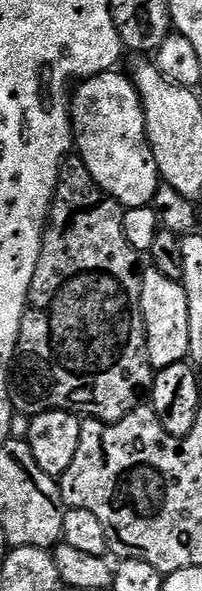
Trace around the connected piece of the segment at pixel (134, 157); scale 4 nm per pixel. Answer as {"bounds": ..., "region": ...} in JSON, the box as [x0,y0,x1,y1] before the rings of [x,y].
{"bounds":[70,69,162,212],"region":[[[110,69],[105,74],[96,74],[92,78],[85,78],[79,83],[80,86],[71,91],[70,94],[70,109],[72,111],[72,137],[74,139],[75,149],[78,151],[78,155],[81,161],[84,162],[85,168],[89,170],[90,176],[96,181],[97,185],[103,190],[104,194],[111,198],[115,198],[122,207],[127,208],[129,211],[136,212],[139,206],[144,206],[152,197],[156,194],[156,189],[161,189],[162,179],[158,168],[154,164],[154,156],[152,155],[152,149],[148,143],[148,137],[144,131],[144,109],[140,103],[140,97],[136,91],[136,85],[132,82],[131,77],[127,73],[116,74],[115,69]]]}

